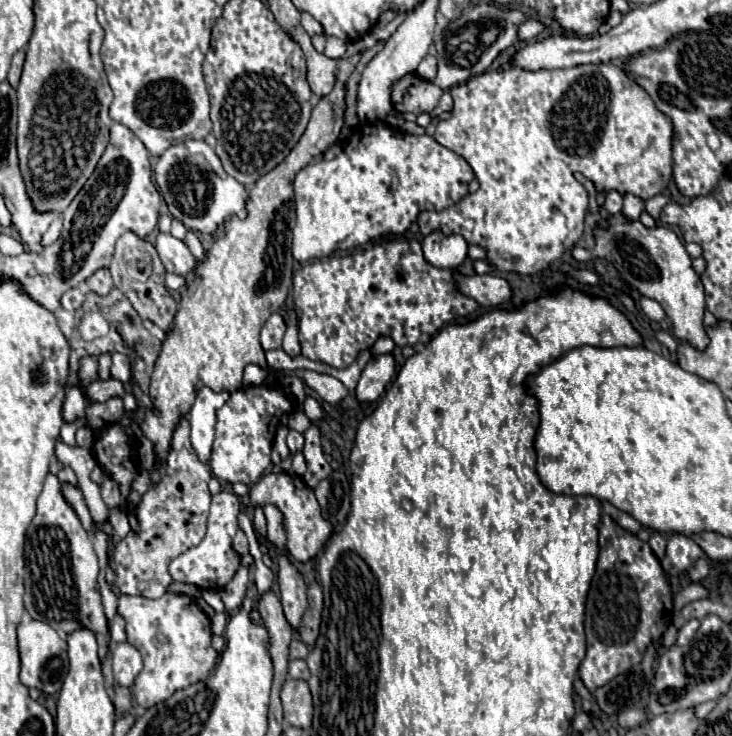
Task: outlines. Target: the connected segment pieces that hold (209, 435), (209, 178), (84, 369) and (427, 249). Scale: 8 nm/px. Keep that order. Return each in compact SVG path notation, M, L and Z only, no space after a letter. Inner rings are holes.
M201 388L197 392L195 404L189 412L189 426L191 426L191 444L203 464L211 458L213 446L213 430L215 430L215 410L223 406L227 400L221 392L213 392L209 388Z
M189 140L171 146L157 158L153 172L171 216L181 220L189 230L211 234L231 214L245 218L247 190L223 170L215 150L203 140Z
M85 358L85 362L81 362L79 378L85 378L85 380L97 378L97 358Z
M431 232L423 240L425 260L437 268L457 268L467 256L467 240L461 234L441 234Z

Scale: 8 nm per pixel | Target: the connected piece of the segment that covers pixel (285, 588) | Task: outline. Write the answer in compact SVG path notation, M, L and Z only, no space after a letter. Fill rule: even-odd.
M287 554L279 556L279 572L277 572L277 582L281 590L281 604L285 610L285 616L293 630L297 630L301 616L307 608L307 586L303 582L303 576L295 568L295 564L289 560Z

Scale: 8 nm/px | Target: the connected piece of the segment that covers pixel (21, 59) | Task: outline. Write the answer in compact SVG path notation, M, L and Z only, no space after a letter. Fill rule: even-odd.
M19 50L13 56L11 70L9 70L9 76L7 76L7 80L11 82L11 86L17 86L19 84L19 78L21 78L21 72L23 72L23 64L25 64L25 50Z

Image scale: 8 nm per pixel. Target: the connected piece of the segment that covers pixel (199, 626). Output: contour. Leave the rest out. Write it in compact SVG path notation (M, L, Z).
M165 592L157 600L121 594L117 612L127 622L127 642L143 656L143 670L131 688L135 702L141 708L151 708L167 700L173 692L205 680L215 668L219 654L211 646L209 618L193 598L171 592Z

